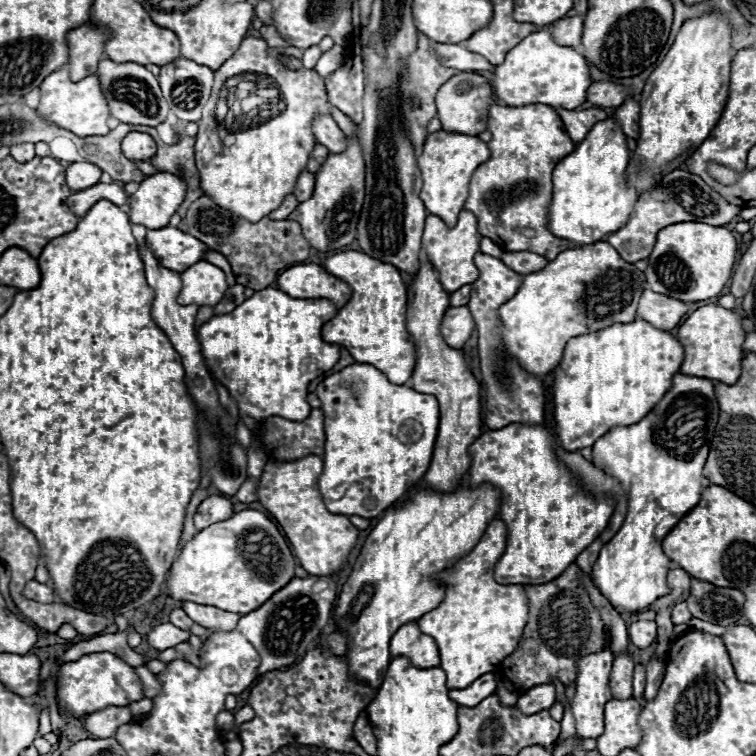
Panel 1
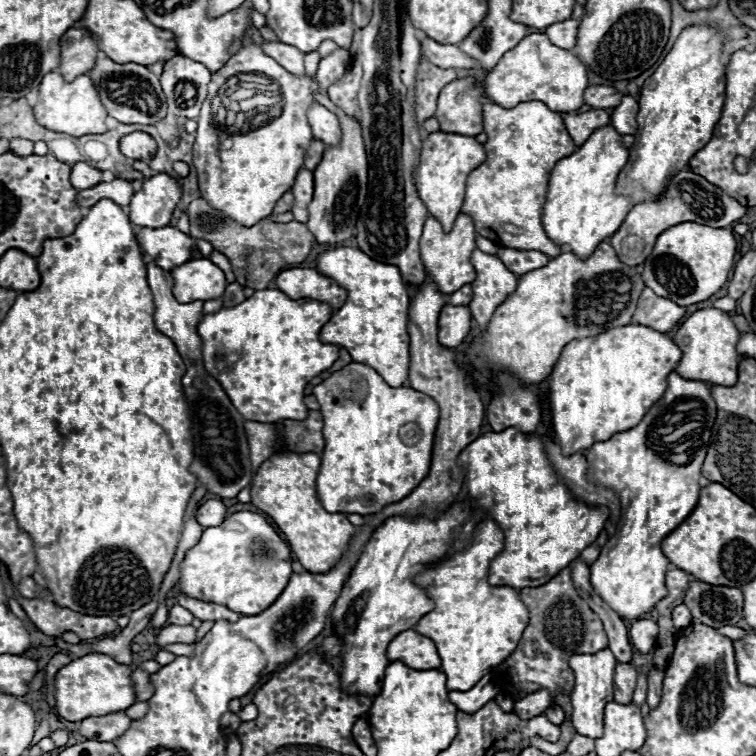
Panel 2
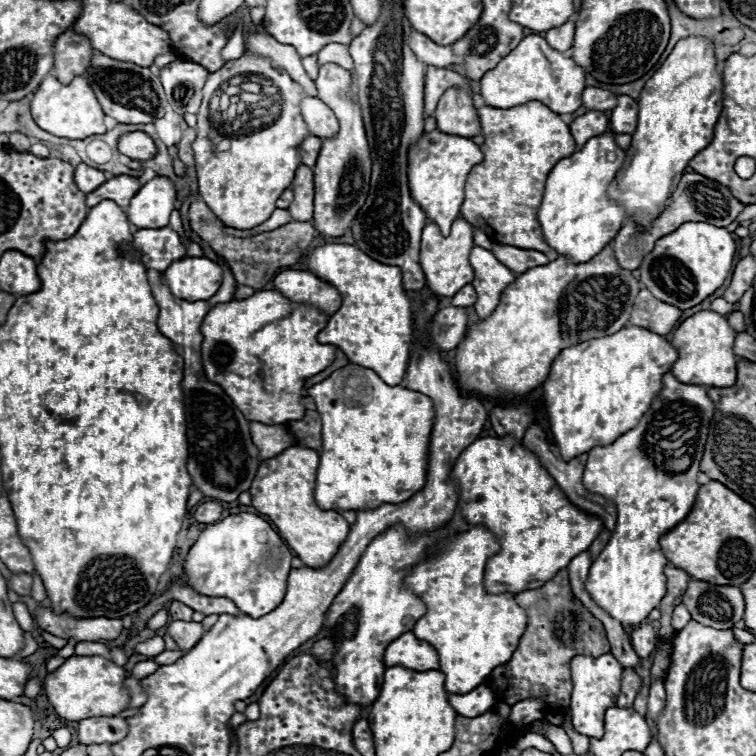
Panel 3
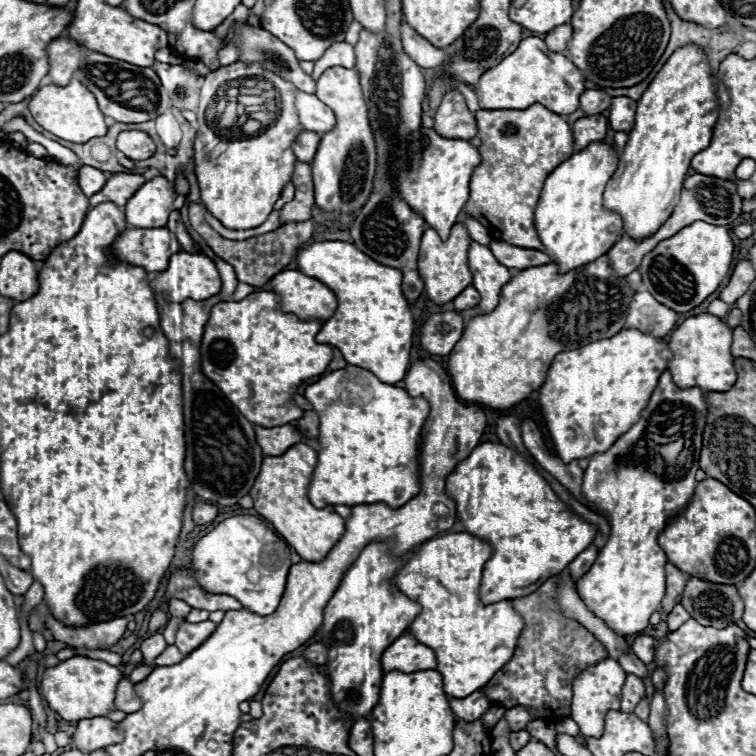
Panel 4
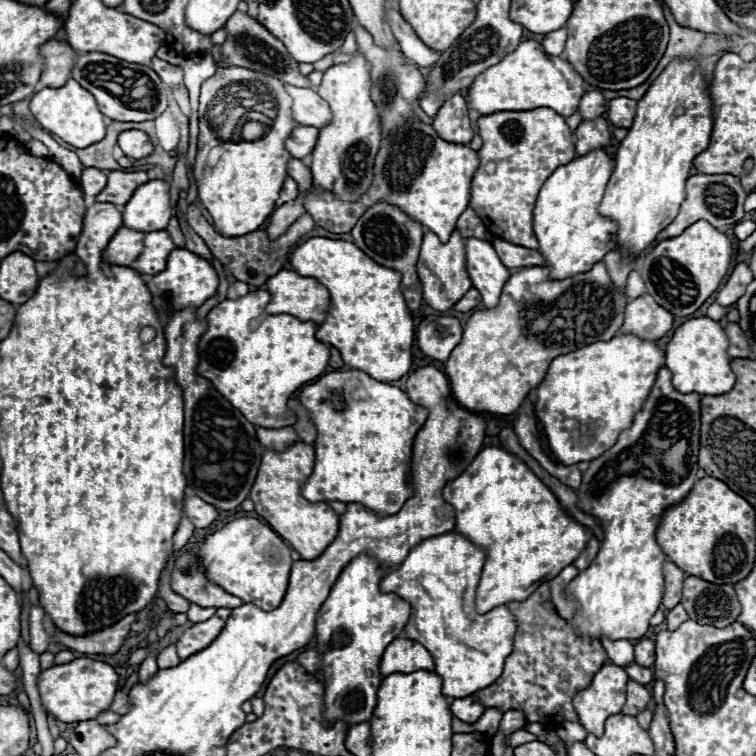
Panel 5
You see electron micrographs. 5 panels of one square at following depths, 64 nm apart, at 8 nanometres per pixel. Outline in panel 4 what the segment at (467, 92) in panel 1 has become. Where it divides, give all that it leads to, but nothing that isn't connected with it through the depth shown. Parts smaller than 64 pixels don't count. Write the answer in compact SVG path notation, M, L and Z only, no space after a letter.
M458 90L444 94L434 116L434 130L444 138L470 140L476 136L476 120Z

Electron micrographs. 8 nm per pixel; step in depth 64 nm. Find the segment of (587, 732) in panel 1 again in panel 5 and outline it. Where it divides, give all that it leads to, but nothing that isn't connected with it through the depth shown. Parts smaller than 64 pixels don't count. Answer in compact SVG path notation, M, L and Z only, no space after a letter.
M604 664L592 678L590 686L576 696L580 724L590 734L602 734L604 722L622 712L626 702L628 674L616 664Z

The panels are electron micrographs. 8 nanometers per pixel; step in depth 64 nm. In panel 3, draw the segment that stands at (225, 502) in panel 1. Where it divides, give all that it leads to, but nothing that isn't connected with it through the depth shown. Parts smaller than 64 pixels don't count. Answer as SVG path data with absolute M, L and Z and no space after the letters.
M204 502L196 506L194 518L202 524L212 524L212 522L218 522L220 512L222 512L222 506L218 502Z

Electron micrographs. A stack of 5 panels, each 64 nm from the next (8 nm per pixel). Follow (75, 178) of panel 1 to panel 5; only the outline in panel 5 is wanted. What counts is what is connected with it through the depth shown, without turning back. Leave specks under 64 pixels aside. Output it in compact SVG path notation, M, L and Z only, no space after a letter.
M86 168L82 172L82 178L80 178L80 186L84 190L84 196L88 202L92 202L96 198L96 194L100 194L106 186L106 174L98 168Z

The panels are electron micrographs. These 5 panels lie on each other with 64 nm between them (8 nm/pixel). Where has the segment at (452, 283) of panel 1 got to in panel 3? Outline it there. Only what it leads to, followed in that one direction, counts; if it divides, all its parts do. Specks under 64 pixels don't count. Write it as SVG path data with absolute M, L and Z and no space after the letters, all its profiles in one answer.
M464 218L454 220L452 232L446 238L440 234L436 224L428 222L424 226L422 246L420 246L420 266L422 266L424 276L426 276L426 286L430 288L430 292L434 296L452 298L452 294L456 294L456 290L460 290L460 288L464 288L466 284L472 282L474 272L472 272L472 266L468 262L472 246L474 246L474 242L472 242L472 224L464 222Z

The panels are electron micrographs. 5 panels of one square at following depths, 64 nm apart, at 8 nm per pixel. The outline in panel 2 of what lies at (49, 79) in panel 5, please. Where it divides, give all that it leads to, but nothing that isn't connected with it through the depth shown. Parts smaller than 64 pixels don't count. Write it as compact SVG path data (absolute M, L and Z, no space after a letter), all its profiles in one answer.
M70 28L60 38L60 64L56 72L62 74L66 82L72 82L76 76L92 70L96 56L96 38L92 38L92 34L82 28Z

